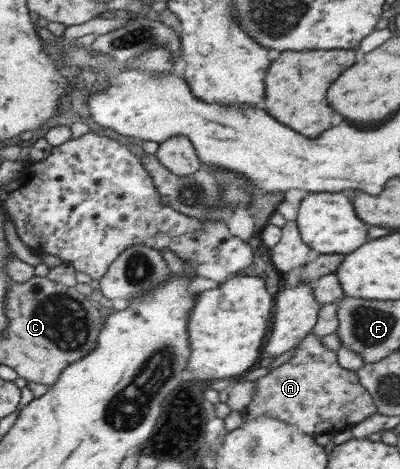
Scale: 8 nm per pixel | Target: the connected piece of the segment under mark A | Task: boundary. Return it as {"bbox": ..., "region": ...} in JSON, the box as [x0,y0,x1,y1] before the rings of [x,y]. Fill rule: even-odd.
{"bbox":[242,334,376,436],"region":[[[308,334],[287,362],[256,380],[255,398],[242,413],[242,423],[251,423],[267,412],[273,419],[288,422],[309,436],[335,435],[376,412],[373,399],[357,380],[356,372],[341,369],[335,352]]]}

